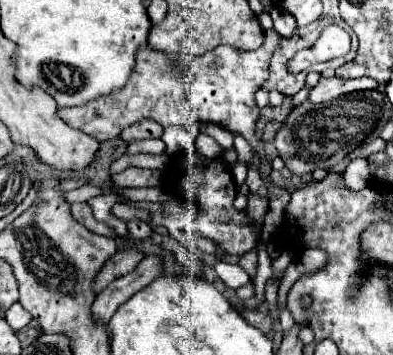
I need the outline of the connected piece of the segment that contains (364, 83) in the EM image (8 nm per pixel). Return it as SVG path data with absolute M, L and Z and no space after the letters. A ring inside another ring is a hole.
M337 75L331 79L321 77L321 81L309 93L309 101L325 103L329 99L335 99L335 97L351 93L351 91L365 91L365 89L375 89L375 87L377 87L377 81L371 77L357 77L357 79L341 79Z

